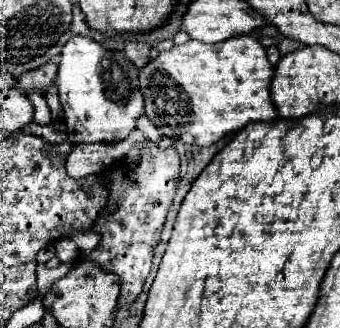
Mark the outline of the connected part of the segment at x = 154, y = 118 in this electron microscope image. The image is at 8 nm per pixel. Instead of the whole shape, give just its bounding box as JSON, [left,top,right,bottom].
[140,35,280,147]

